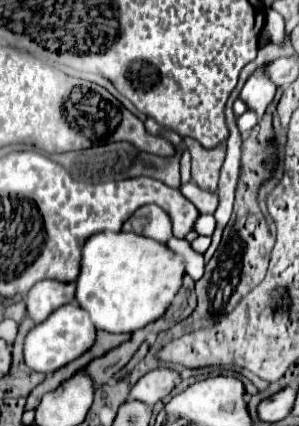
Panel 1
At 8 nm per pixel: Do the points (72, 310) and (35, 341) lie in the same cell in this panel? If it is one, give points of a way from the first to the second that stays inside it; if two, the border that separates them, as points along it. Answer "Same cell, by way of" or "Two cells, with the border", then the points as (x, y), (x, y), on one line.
Same cell, by way of (53, 323)

